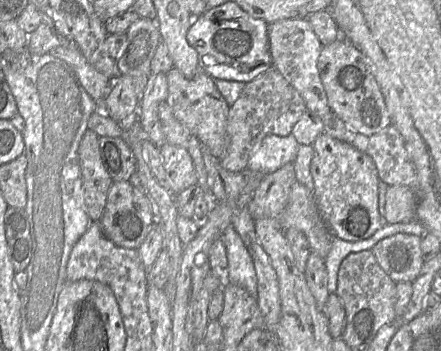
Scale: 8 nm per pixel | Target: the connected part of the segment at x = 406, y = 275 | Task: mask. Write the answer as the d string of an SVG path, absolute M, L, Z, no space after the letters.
M397 233L380 240L371 250L379 266L395 283L413 282L425 262L420 246L420 237Z

